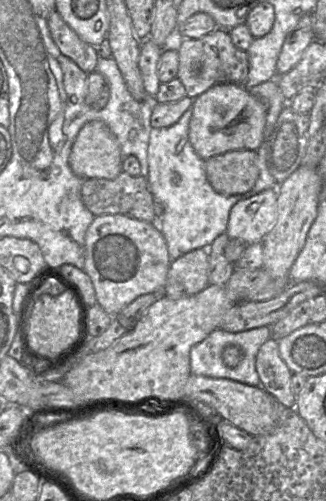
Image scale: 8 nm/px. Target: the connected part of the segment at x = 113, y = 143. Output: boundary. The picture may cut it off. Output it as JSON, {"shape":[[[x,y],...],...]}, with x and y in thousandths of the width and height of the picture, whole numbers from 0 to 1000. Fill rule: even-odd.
{"shape":[[[307,240],[267,244],[239,263],[212,309],[224,345],[258,357],[353,357],[377,339],[368,287]]]}

